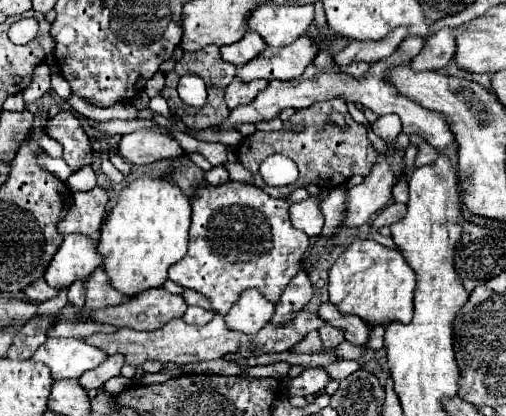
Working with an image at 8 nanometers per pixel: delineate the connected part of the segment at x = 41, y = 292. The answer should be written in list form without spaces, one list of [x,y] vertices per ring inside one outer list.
[[[37,280],[37,282],[33,282],[29,288],[25,288],[23,292],[25,292],[25,296],[27,296],[29,300],[33,300],[33,302],[43,302],[43,300],[55,298],[61,290],[51,288],[45,280]]]

